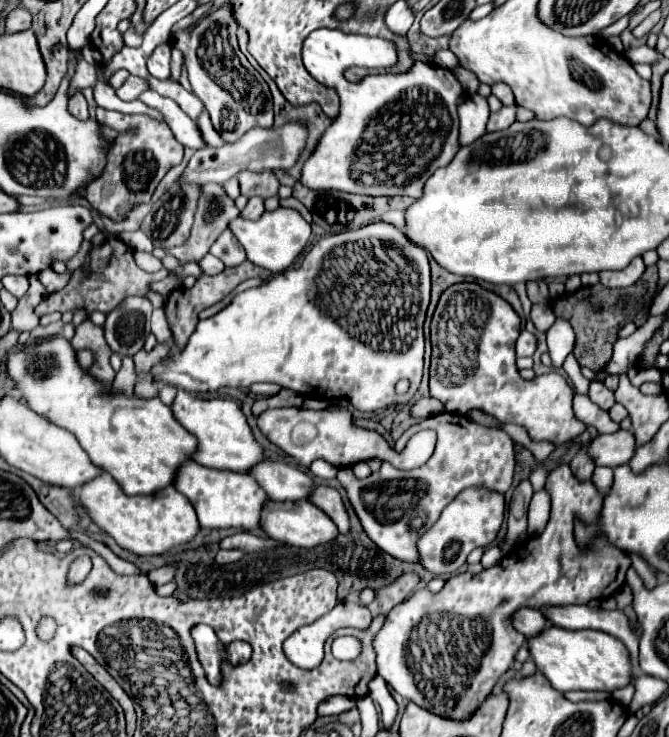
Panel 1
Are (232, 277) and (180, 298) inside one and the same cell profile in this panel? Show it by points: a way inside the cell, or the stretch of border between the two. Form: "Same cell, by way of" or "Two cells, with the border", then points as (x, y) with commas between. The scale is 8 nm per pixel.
Same cell, by way of (206, 296)

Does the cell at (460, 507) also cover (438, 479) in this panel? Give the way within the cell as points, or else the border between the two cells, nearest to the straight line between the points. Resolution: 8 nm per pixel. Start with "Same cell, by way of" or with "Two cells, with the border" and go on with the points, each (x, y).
Two cells, with the border (428, 530), (432, 528), (432, 525), (436, 524), (443, 510), (464, 489), (473, 486), (486, 486), (488, 489), (496, 491)

